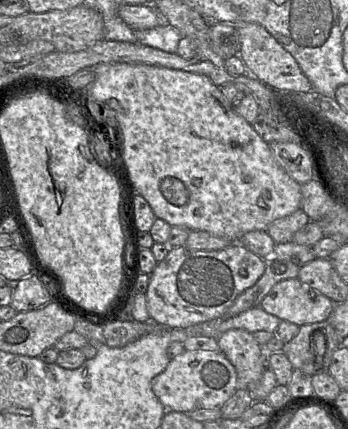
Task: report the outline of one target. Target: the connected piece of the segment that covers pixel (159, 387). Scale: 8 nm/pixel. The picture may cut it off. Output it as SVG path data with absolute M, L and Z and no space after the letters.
M185 350L170 360L166 369L152 379L151 387L168 410L192 412L221 408L239 388L239 378L232 363L220 350Z

